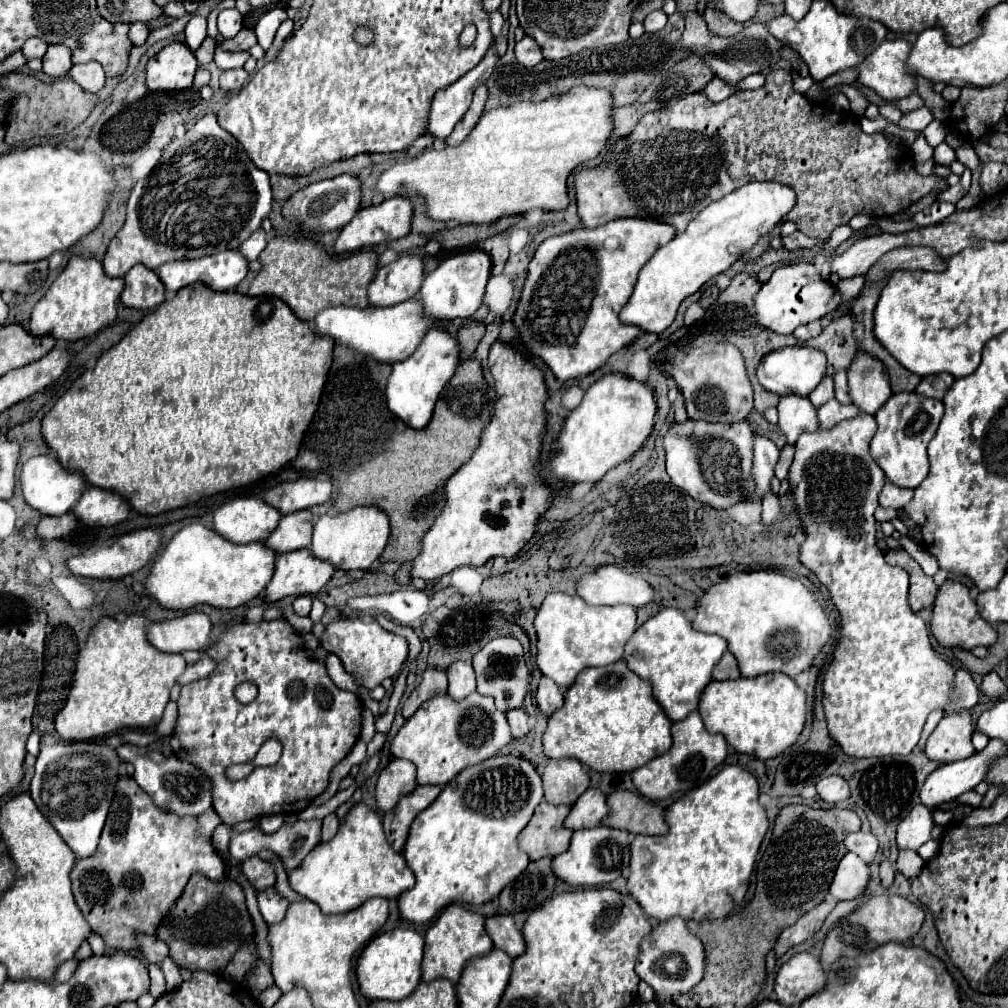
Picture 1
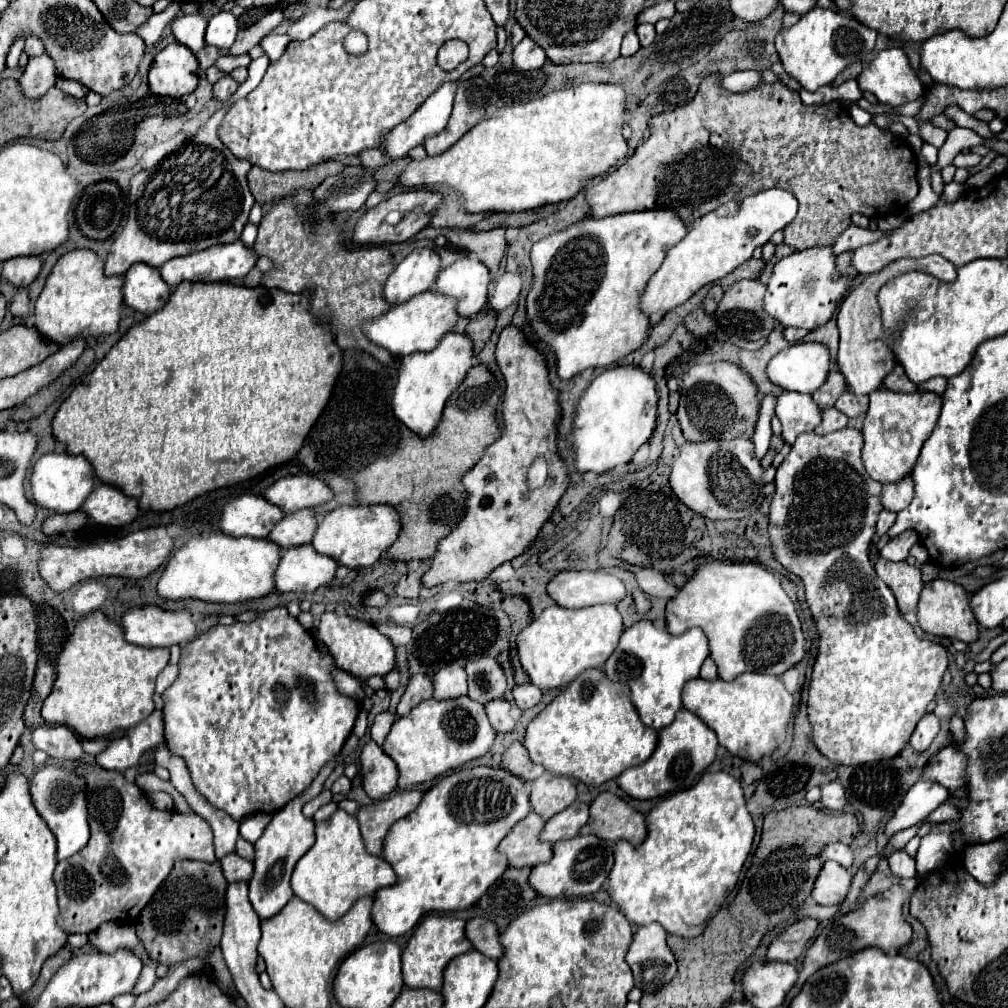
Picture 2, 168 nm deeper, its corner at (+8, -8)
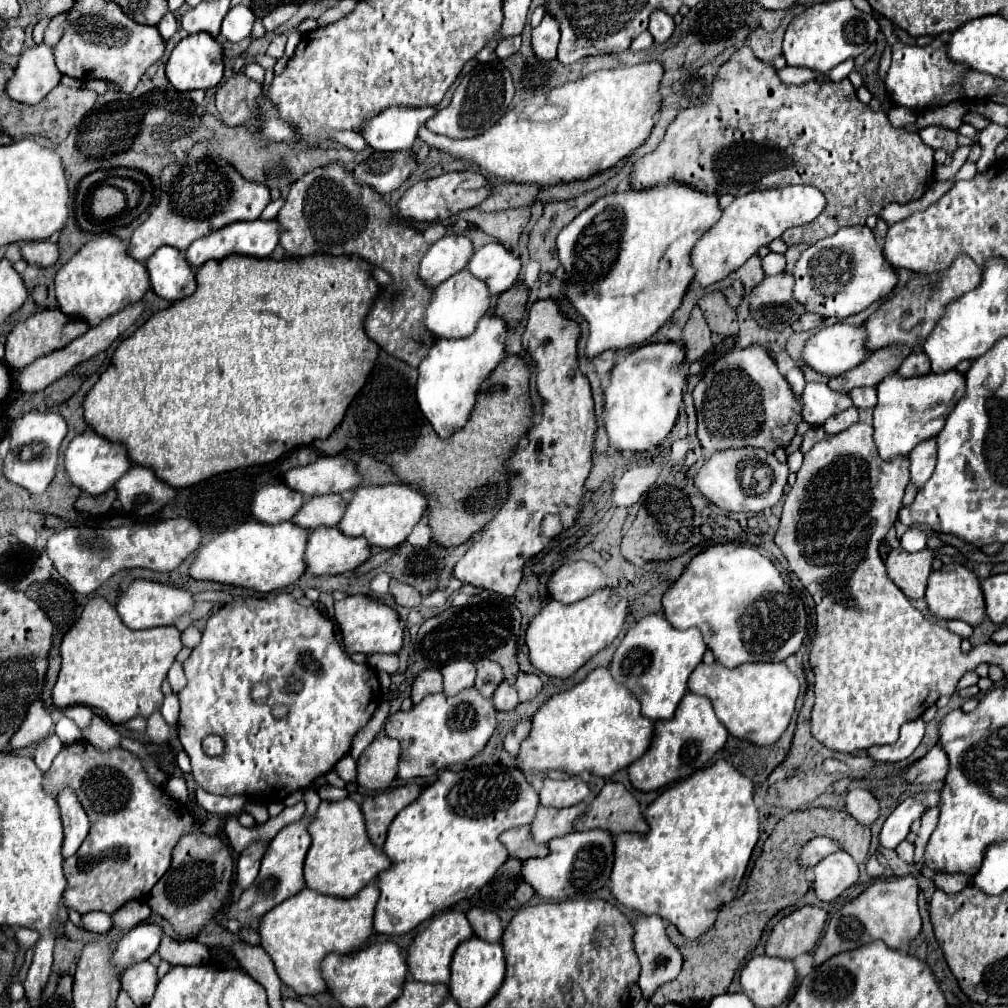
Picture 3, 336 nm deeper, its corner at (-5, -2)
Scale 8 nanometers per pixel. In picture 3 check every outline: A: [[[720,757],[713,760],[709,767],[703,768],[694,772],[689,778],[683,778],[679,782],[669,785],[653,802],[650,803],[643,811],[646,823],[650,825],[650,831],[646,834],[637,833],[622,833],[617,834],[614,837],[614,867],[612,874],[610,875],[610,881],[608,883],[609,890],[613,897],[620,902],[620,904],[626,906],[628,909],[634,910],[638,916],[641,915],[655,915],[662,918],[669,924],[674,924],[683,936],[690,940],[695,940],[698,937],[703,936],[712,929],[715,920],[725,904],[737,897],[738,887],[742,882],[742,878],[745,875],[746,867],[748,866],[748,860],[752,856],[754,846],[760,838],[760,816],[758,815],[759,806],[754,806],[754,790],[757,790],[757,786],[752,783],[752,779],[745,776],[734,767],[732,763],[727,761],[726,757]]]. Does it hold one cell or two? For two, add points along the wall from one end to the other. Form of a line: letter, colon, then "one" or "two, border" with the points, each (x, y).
A: one

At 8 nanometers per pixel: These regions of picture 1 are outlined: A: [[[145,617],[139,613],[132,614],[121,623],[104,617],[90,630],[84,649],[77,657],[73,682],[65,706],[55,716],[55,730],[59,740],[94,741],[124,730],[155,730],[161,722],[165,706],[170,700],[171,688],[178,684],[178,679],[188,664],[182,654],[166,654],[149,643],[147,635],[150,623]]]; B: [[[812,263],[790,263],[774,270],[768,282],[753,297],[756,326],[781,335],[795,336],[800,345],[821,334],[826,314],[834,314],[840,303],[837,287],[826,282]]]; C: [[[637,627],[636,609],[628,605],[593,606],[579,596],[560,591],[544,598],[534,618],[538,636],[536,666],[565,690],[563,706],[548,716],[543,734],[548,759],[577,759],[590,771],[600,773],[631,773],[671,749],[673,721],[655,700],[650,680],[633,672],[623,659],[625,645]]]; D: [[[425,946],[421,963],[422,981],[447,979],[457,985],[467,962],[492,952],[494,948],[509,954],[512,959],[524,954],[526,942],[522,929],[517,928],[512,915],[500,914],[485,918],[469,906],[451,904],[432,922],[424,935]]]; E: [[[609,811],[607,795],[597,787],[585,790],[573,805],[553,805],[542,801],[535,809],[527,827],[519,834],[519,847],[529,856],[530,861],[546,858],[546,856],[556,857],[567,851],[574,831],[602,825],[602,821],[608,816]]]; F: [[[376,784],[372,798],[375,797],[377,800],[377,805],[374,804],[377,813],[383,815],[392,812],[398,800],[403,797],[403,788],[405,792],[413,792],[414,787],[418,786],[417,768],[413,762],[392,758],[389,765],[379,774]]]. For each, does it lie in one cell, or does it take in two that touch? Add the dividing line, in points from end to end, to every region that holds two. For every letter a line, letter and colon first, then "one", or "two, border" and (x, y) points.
A: one
B: two, border (822, 320), (816, 319), (800, 325), (792, 335)
C: two, border (622, 659), (606, 665), (586, 667), (567, 690)
D: two, border (486, 918), (484, 928), (494, 947)
E: two, border (572, 805), (563, 823), (573, 831)
F: one

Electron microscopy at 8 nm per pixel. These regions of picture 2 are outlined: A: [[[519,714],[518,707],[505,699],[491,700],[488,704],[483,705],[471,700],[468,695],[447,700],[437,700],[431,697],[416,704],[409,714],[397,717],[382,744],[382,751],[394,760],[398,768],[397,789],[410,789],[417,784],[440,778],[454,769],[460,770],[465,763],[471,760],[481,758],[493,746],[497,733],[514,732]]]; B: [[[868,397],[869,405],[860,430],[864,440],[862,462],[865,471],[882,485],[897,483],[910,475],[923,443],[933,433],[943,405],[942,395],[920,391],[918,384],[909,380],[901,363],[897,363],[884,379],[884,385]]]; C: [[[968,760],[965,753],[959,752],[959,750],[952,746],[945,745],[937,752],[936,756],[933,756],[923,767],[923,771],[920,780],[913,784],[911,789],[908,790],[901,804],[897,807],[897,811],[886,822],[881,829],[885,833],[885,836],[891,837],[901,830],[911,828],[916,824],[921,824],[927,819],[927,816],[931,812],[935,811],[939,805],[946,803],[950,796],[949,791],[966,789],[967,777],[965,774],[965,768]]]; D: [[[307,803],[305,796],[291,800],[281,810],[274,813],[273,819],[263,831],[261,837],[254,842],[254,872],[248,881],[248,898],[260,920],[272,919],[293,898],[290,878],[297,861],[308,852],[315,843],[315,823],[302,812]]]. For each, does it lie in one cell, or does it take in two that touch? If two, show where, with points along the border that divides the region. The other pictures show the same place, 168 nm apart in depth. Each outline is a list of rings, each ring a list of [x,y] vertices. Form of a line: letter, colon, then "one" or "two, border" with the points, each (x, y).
A: two, border (484, 705), (484, 712), (488, 721), (497, 732)
B: two, border (883, 387), (901, 392), (918, 389)
C: two, border (920, 779), (933, 779), (948, 791)
D: one

